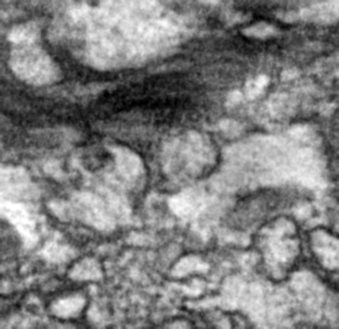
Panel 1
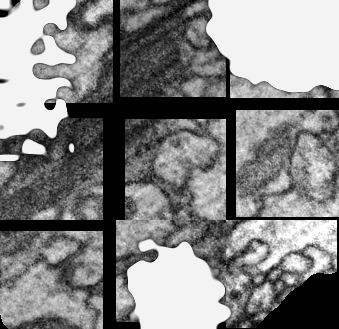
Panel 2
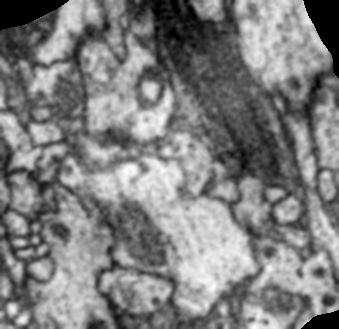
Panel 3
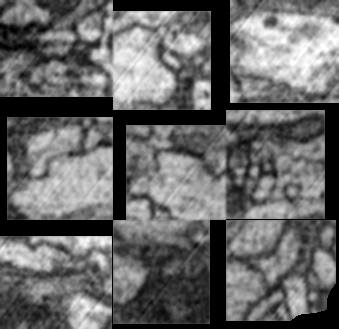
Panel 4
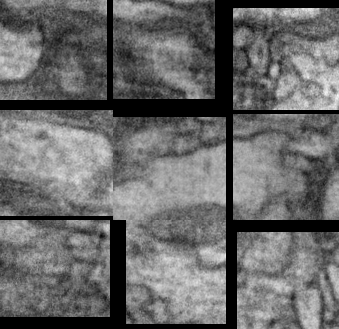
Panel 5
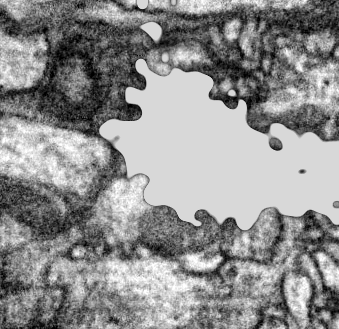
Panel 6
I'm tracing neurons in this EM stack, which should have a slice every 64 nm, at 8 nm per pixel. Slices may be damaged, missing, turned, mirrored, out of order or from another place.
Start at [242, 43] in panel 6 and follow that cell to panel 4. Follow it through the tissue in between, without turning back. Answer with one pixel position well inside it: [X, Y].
[239, 161]

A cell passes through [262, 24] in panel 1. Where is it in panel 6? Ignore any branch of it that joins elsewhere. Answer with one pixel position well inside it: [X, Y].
[229, 31]

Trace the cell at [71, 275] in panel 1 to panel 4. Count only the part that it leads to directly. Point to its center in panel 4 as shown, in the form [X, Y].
[89, 30]

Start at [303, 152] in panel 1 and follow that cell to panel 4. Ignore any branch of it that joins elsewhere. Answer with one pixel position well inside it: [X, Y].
[97, 205]

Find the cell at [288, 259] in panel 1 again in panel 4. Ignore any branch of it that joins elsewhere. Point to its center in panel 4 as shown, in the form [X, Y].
[260, 235]

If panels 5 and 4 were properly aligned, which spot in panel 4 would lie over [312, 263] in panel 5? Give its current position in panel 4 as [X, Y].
[297, 243]

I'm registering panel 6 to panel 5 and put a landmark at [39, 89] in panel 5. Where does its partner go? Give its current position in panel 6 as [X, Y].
[45, 99]

